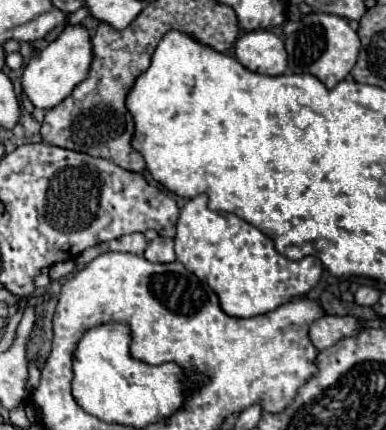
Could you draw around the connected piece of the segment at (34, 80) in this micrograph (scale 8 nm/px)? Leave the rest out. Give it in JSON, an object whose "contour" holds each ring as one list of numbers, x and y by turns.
{"contour":[[66,26,64,32,54,42,50,42,44,50,38,50,26,64,24,74,20,78,22,92,36,108,50,110,56,104,60,104,60,100,64,100,64,96,68,96,72,88,84,80,84,76,88,76,90,64,92,64,92,44,88,32,82,26]]}

